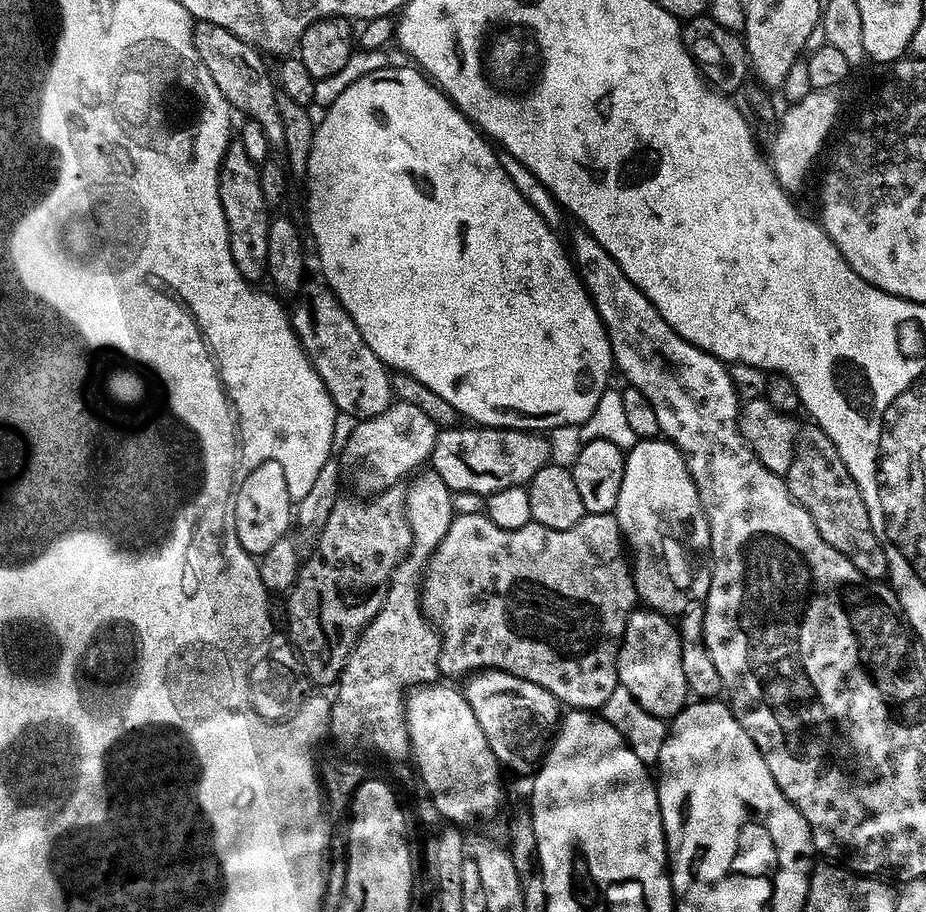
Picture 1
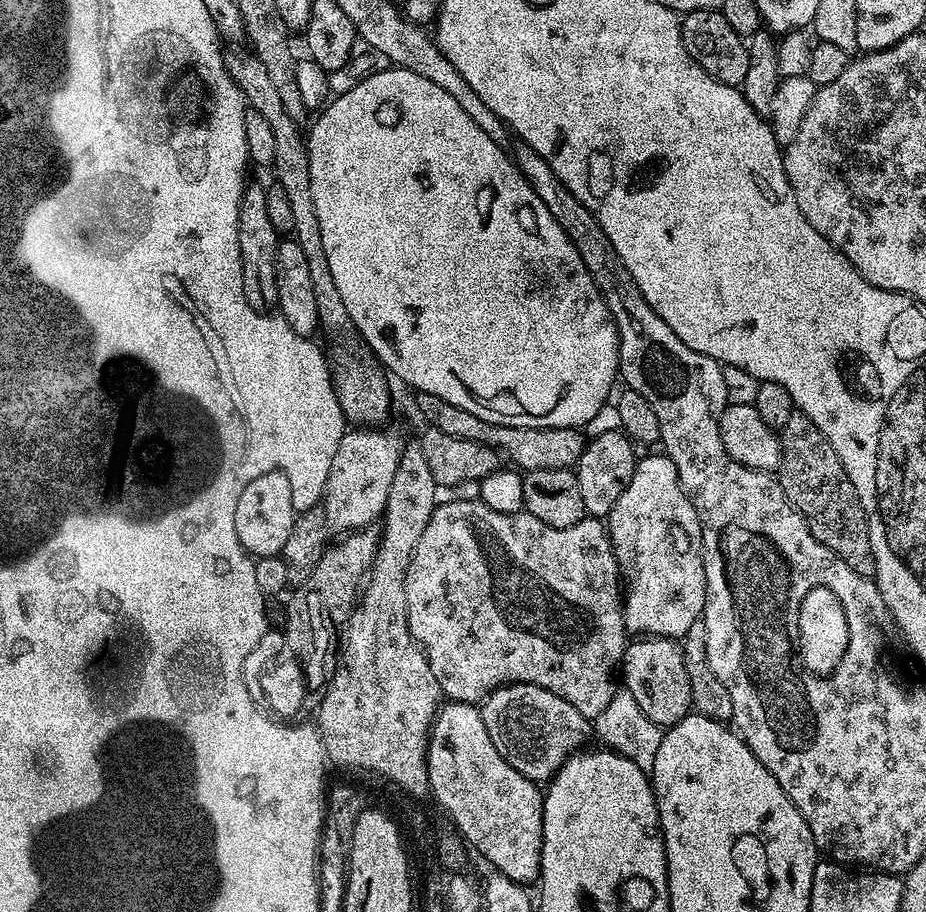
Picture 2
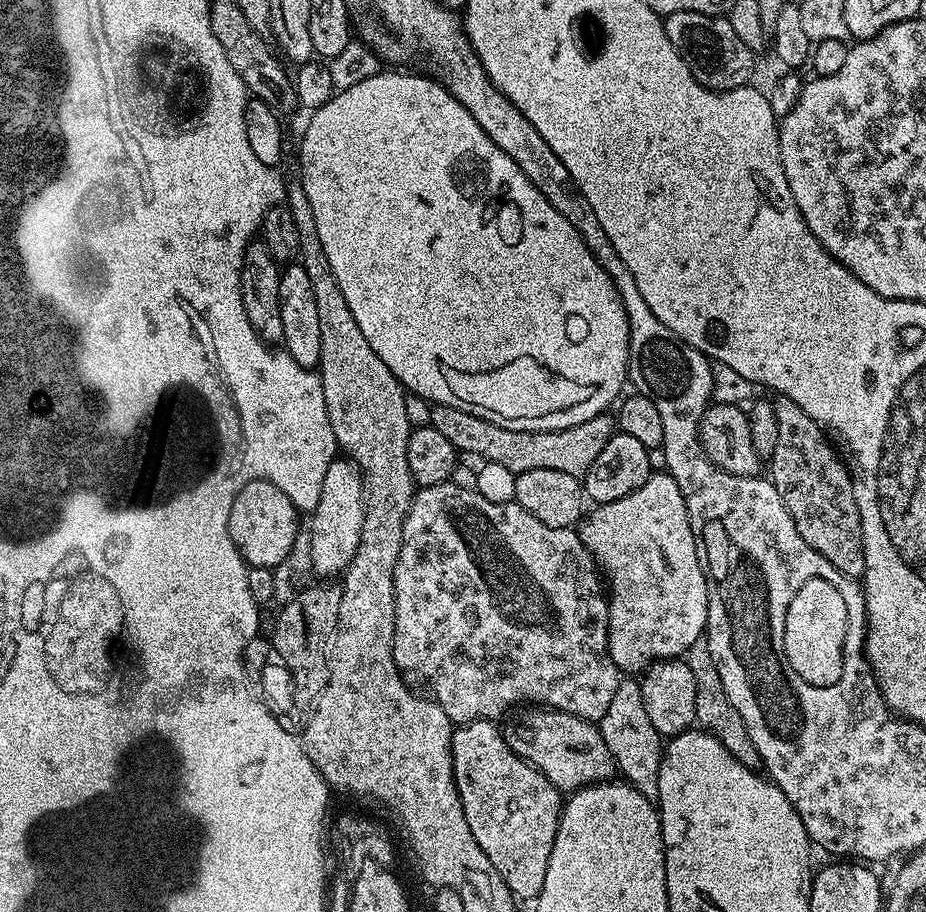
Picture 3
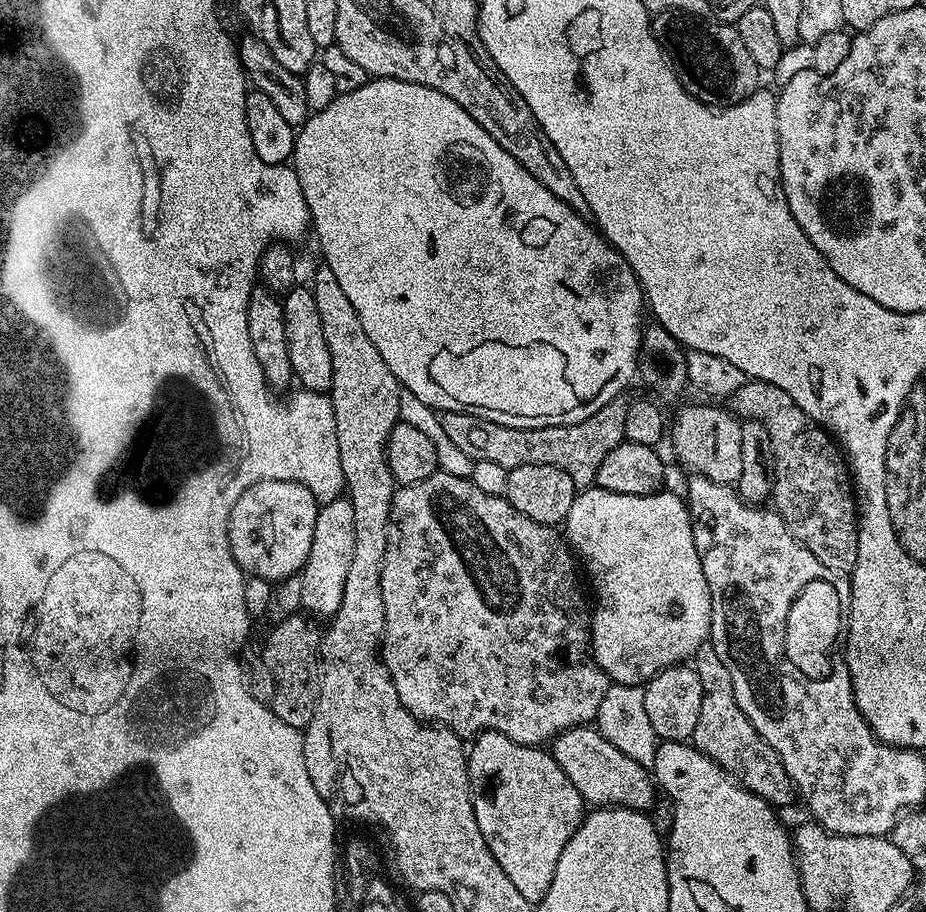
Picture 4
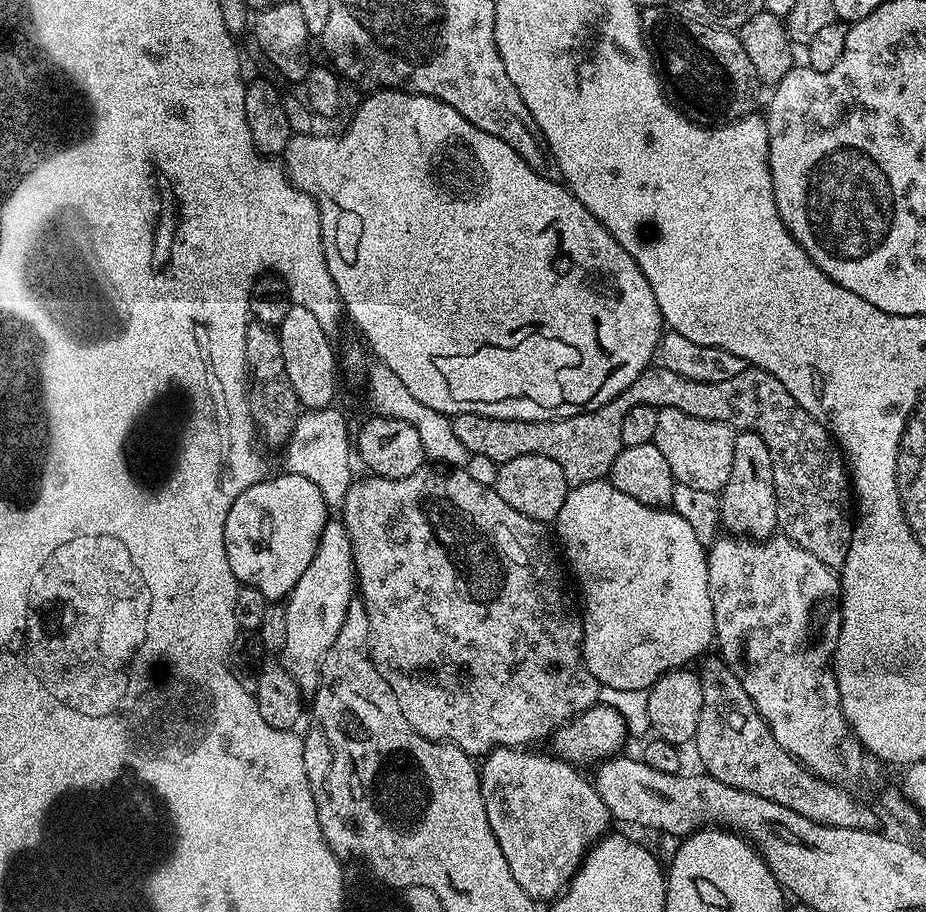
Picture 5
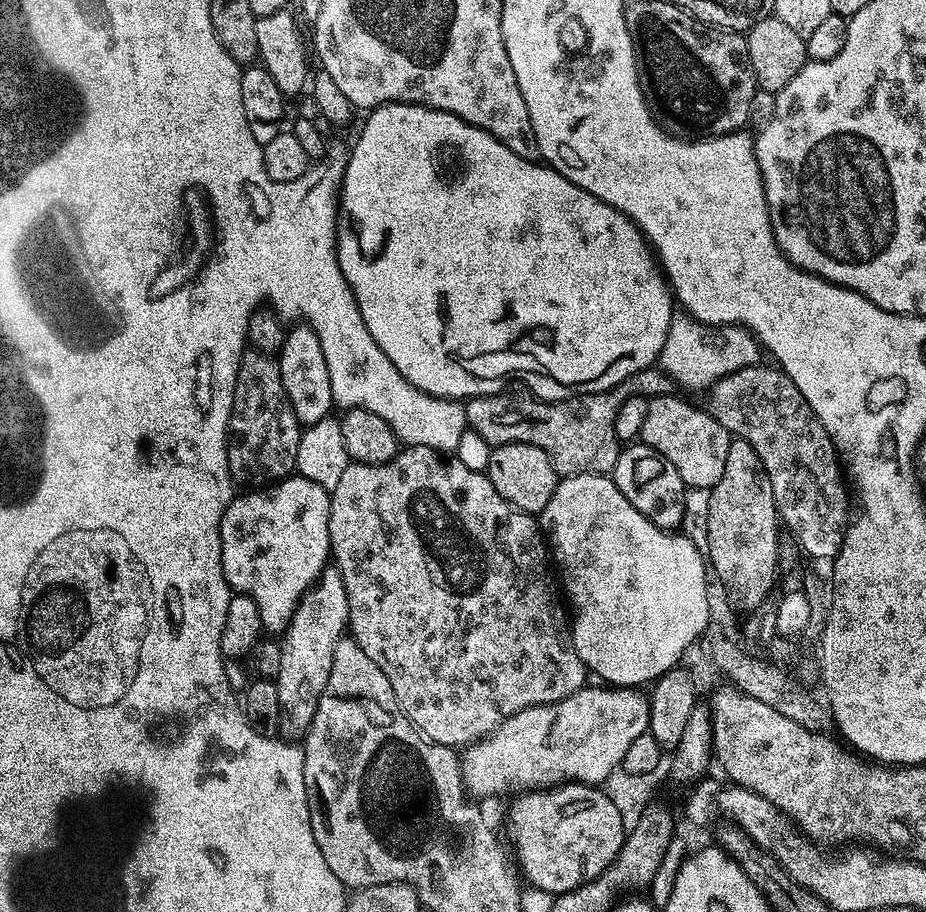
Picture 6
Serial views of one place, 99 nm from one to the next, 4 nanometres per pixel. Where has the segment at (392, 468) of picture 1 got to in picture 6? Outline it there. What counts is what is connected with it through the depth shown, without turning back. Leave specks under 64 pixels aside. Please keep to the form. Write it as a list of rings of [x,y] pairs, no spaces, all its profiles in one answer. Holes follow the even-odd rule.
[[[335,566],[321,572],[315,584],[305,592],[288,627],[282,633],[280,653],[282,666],[274,677],[278,690],[278,702],[283,731],[296,738],[307,733],[310,722],[314,722],[314,710],[318,710],[318,698],[326,690],[326,678],[330,678],[330,666],[334,662],[336,643],[345,635],[348,626],[348,603],[346,586],[342,574]]]

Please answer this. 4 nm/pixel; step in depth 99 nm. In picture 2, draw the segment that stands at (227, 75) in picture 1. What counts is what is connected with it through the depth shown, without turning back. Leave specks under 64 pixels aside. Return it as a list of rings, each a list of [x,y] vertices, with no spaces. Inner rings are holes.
[[[251,51],[228,52],[224,57],[224,65],[228,76],[234,78],[238,90],[244,95],[247,107],[253,112],[262,114],[274,134],[274,162],[272,168],[276,176],[275,183],[286,190],[286,198],[290,198],[290,207],[294,213],[292,232],[306,254],[306,266],[310,269],[310,282],[314,282],[314,302],[318,306],[320,328],[328,335],[332,343],[330,351],[330,371],[332,385],[338,398],[338,406],[342,406],[345,421],[352,426],[384,426],[389,423],[388,415],[392,412],[392,392],[388,389],[389,373],[377,360],[367,344],[360,339],[356,328],[346,314],[346,306],[342,302],[342,294],[338,294],[338,286],[334,286],[334,277],[330,275],[330,262],[326,262],[326,250],[322,250],[322,229],[318,227],[318,213],[314,211],[314,197],[310,195],[310,158],[308,142],[301,125],[286,114],[278,93],[270,82],[266,69]]]

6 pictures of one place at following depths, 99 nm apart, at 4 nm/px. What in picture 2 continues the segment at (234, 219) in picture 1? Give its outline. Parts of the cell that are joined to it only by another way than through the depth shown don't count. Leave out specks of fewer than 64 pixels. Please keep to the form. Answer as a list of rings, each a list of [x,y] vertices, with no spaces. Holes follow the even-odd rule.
[[[249,183],[244,189],[238,206],[238,250],[242,262],[242,290],[246,294],[246,302],[250,302],[250,306],[254,306],[256,312],[271,313],[278,305],[278,278],[274,278],[277,243],[276,227],[274,222],[270,222],[270,214],[266,214],[265,185]]]

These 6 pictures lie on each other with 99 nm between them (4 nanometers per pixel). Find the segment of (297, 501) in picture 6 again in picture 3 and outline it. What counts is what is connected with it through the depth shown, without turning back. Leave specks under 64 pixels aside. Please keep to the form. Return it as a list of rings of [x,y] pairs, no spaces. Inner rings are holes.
[[[255,480],[250,482],[234,498],[234,506],[230,510],[230,538],[234,546],[240,551],[244,563],[254,568],[274,569],[286,554],[290,554],[290,546],[294,546],[296,537],[301,535],[300,520],[296,517],[297,501],[284,493],[283,488],[271,484],[269,480]]]

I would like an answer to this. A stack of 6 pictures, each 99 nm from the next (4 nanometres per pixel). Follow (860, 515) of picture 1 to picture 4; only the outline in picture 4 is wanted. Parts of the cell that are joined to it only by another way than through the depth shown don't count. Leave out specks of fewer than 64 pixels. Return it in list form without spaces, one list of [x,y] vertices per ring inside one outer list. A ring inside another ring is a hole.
[[[745,379],[738,390],[730,398],[730,408],[737,417],[744,420],[757,420],[766,428],[770,436],[770,446],[773,452],[773,490],[770,497],[774,510],[786,522],[790,534],[826,570],[837,572],[845,578],[851,577],[854,570],[854,562],[858,562],[858,500],[854,495],[854,481],[850,475],[849,465],[842,455],[835,439],[821,428],[786,390],[778,390],[770,382],[761,380]]]

